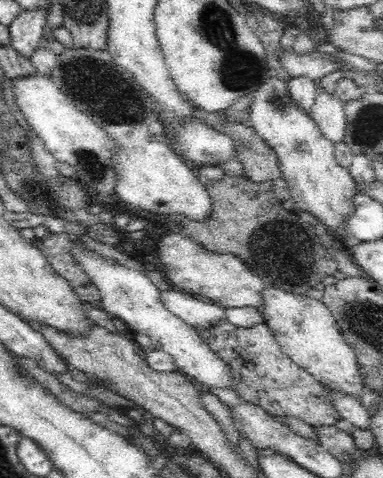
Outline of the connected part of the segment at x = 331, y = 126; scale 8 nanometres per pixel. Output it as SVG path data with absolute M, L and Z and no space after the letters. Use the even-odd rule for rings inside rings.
M316 93L310 116L316 120L316 127L320 128L326 139L335 144L343 141L346 135L346 114L342 101L334 93Z

